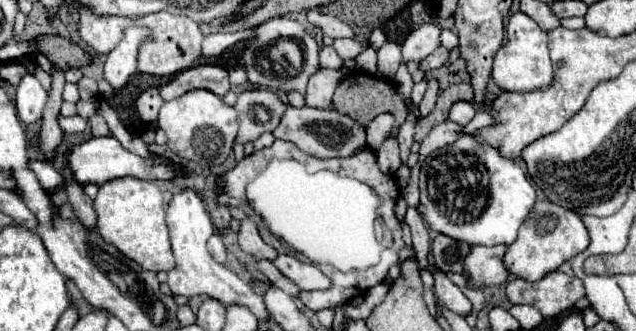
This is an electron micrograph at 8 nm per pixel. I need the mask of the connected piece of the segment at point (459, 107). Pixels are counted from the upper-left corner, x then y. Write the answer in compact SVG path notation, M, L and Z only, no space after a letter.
M456 101L452 107L450 107L450 113L466 113L466 121L462 119L462 121L458 121L458 123L468 123L468 121L472 121L472 117L474 117L474 113L476 113L476 109L474 109L474 103L468 103L468 101Z

